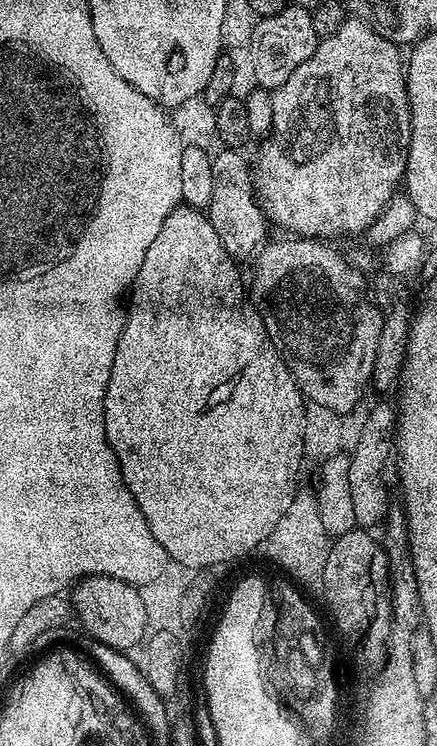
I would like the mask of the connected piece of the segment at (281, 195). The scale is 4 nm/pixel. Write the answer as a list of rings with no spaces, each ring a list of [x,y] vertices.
[[[355,18],[345,19],[344,25],[334,34],[323,37],[319,41],[313,56],[298,66],[280,88],[271,93],[274,106],[274,122],[269,134],[267,148],[257,151],[254,156],[252,183],[256,190],[256,199],[260,201],[265,216],[273,225],[289,228],[289,233],[300,238],[331,238],[334,235],[358,235],[367,233],[369,226],[382,214],[384,207],[397,195],[401,187],[404,171],[408,165],[408,147],[412,133],[412,115],[408,109],[408,82],[406,64],[402,59],[401,49],[391,44],[382,34],[374,31],[370,25],[363,24]]]

